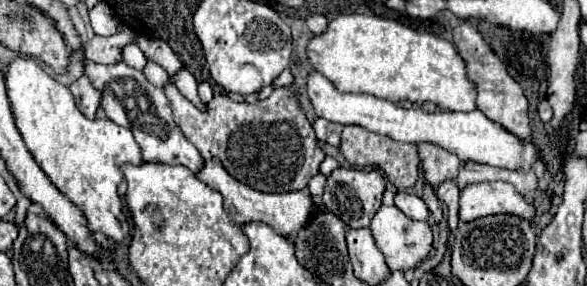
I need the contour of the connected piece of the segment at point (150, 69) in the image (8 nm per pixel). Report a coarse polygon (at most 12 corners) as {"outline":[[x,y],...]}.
{"outline":[[147,59],[143,67],[147,81],[157,87],[169,81],[161,65]]}

